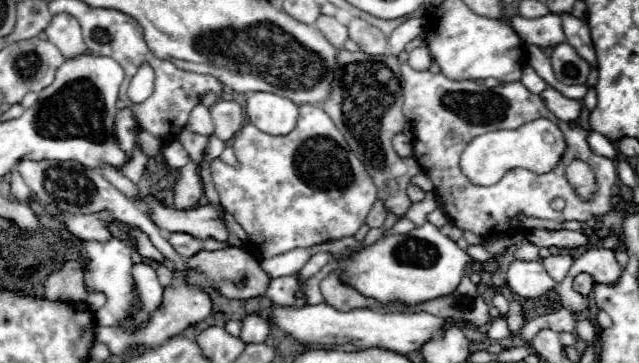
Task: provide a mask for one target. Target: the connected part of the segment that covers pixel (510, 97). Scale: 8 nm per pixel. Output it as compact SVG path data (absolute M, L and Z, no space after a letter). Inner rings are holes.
M401 64L401 76L405 80L405 104L403 112L407 118L411 118L411 124L415 126L415 158L419 160L421 168L425 168L425 174L429 174L435 194L439 196L445 214L453 220L453 224L461 230L471 230L473 234L485 238L495 234L505 234L509 230L515 230L513 218L527 216L527 218L545 218L545 220L581 220L587 222L591 218L599 218L615 210L619 204L615 204L615 196L611 194L615 182L617 182L617 166L613 160L597 156L591 152L587 144L587 130L583 128L571 128L567 122L557 120L543 100L529 92L521 82L509 82L499 84L495 88L487 88L485 84L477 84L473 80L455 82L445 78L441 72L417 72L409 64ZM537 118L549 118L559 124L567 138L567 164L573 158L585 160L589 166L595 166L595 178L599 184L597 196L591 202L583 202L575 196L573 188L565 180L565 168L555 168L549 174L531 174L527 170L509 170L497 184L493 186L473 186L459 170L459 156L463 148L471 142L471 138L501 130L501 128L519 128L529 120ZM561 196L565 200L565 208L561 212L553 210L549 202Z

